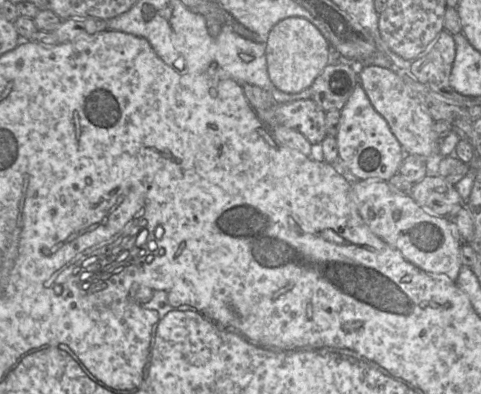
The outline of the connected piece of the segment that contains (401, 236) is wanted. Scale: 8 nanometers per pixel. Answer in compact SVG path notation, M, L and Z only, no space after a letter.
M352 179L351 188L360 218L376 237L424 272L456 283L463 265L462 245L445 216L438 216L426 210L410 195L392 187L388 181Z

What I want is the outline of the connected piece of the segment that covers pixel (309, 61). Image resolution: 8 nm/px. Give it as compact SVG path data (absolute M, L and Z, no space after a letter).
M287 17L276 23L265 42L267 71L273 85L285 93L298 93L309 88L329 63L329 42L308 20Z

